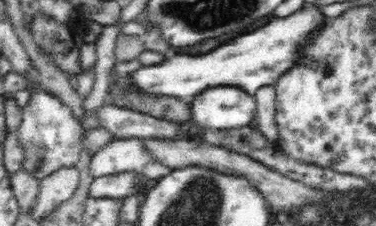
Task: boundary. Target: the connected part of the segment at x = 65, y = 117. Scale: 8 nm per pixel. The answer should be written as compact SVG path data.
M28 88L31 97L29 102L22 107L21 123L17 137L24 153L21 167L29 171L35 178L47 177L63 167L73 167L80 159L83 146L82 127L73 115L70 107L65 106L61 100L39 89Z

